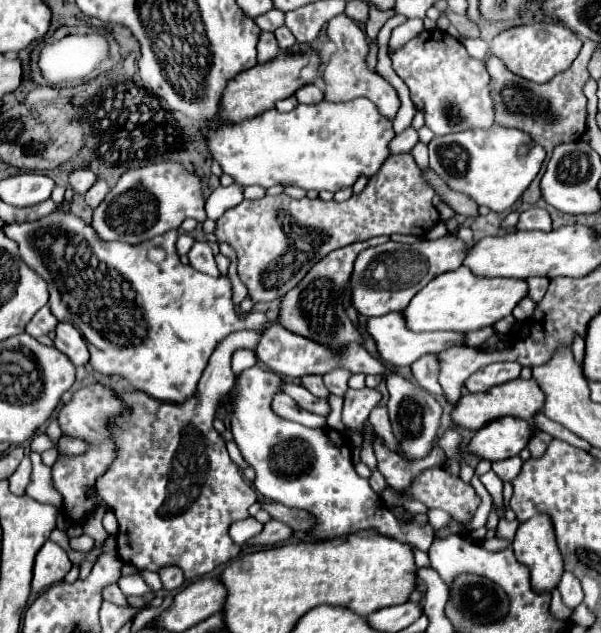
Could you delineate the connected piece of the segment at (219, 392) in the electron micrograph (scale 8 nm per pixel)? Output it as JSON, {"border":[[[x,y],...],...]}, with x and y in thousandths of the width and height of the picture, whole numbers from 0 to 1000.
{"border":[[[393,523],[366,539],[336,589],[329,621],[300,640],[253,630],[233,618],[190,618],[213,649],[183,662],[193,725],[186,728],[183,741],[163,754],[160,773],[196,820],[193,855],[196,877],[206,889],[250,902],[263,902],[276,893],[296,893],[309,915],[323,915],[356,902],[369,889],[386,886],[403,870],[403,864],[393,861],[379,845],[379,836],[389,823],[416,817],[413,801],[429,791],[429,782],[409,766],[403,747],[396,747],[396,735],[383,725],[376,700],[353,675],[353,665],[363,643],[376,633],[383,615],[389,611],[389,589],[383,580],[386,558],[399,548],[423,551],[429,536],[433,523]]]}

